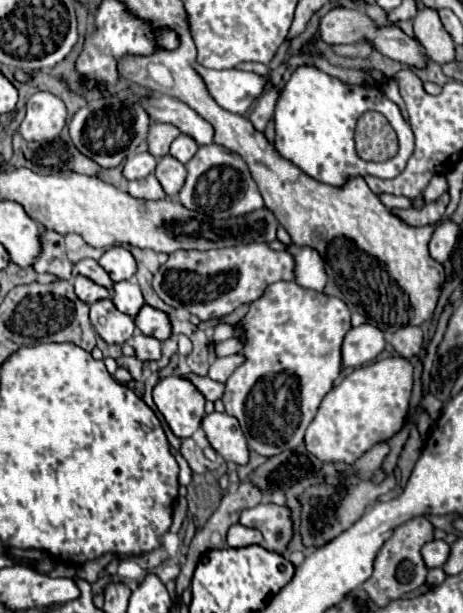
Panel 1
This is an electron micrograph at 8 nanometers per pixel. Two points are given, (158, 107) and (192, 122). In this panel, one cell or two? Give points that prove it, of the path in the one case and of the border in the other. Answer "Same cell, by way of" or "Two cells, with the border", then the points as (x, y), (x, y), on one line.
Same cell, by way of (184, 109)

